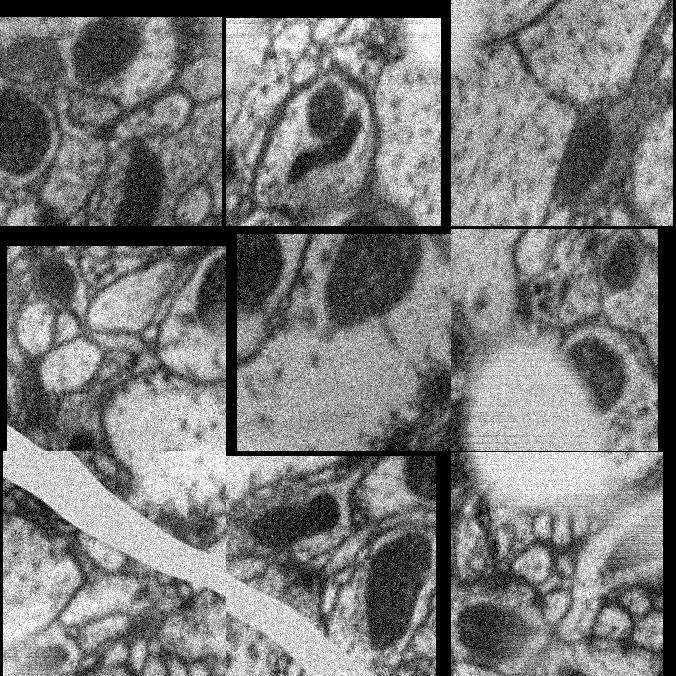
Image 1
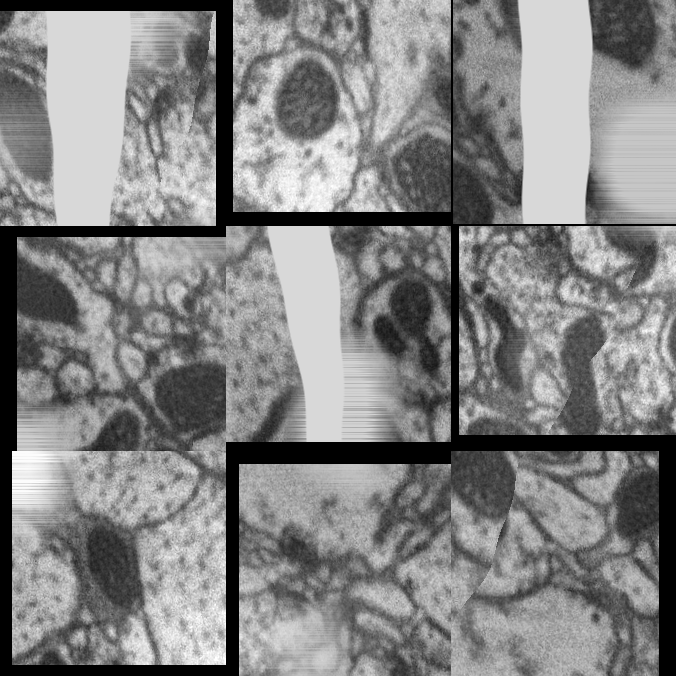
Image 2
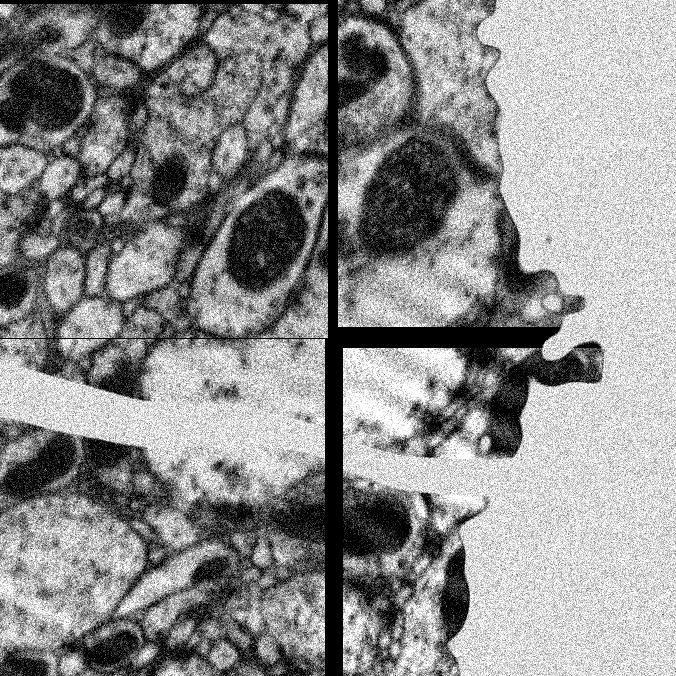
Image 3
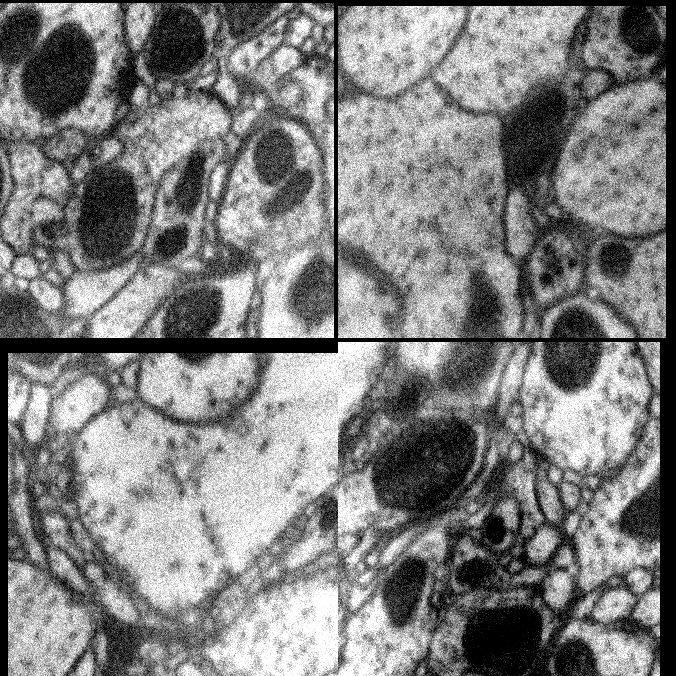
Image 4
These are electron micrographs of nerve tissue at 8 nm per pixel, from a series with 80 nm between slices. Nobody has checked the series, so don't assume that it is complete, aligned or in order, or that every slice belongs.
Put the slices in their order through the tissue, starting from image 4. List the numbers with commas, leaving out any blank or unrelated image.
4, 2, 1, 3

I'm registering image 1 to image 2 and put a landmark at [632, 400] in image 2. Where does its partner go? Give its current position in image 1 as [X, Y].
[81, 200]

